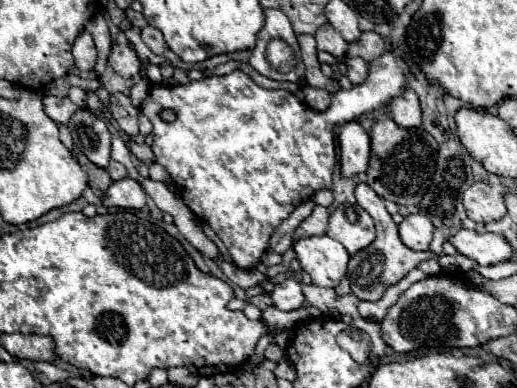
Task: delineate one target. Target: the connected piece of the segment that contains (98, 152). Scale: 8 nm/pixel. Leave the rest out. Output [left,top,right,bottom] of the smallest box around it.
[68,110,110,168]

